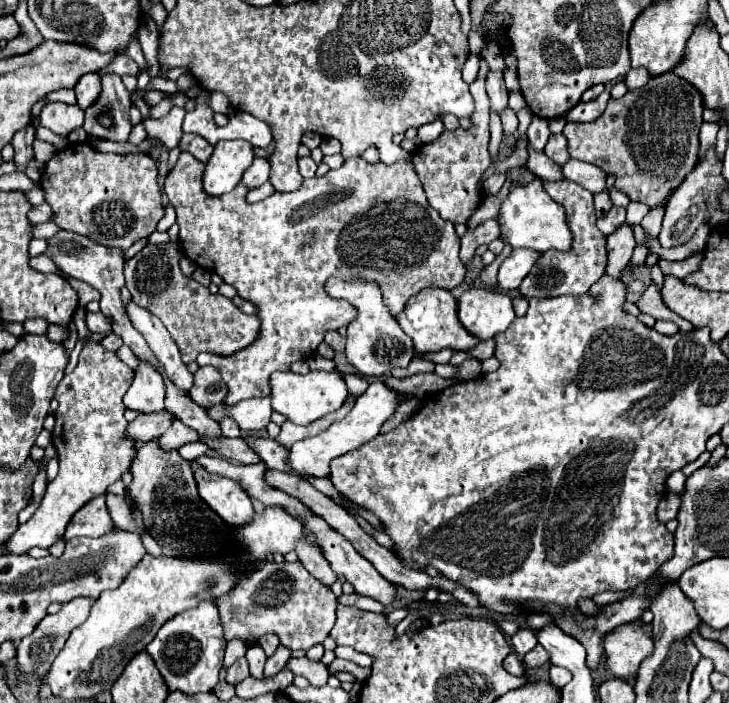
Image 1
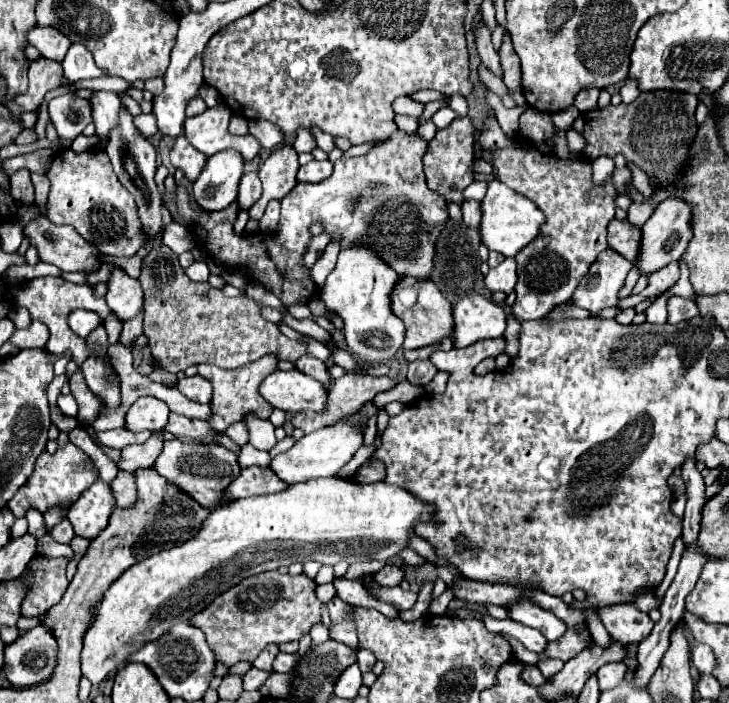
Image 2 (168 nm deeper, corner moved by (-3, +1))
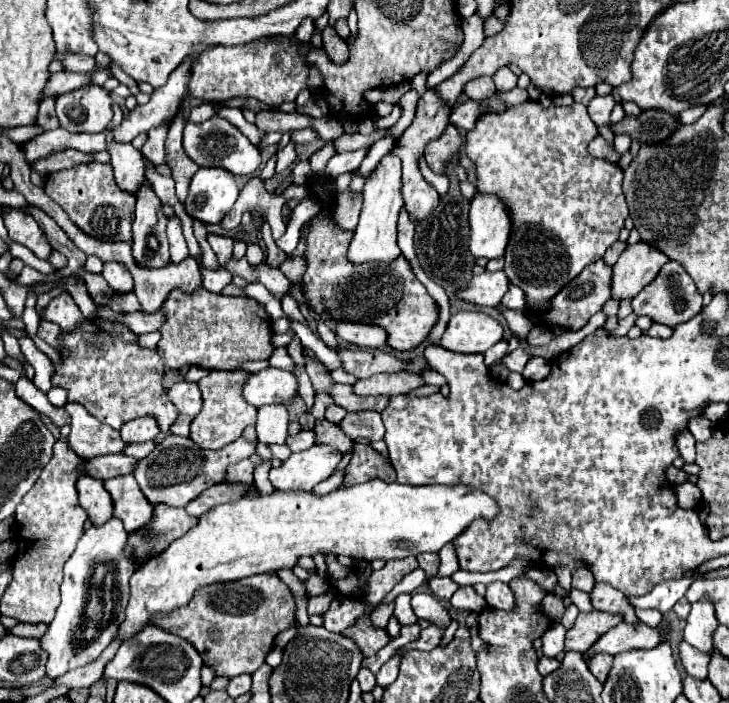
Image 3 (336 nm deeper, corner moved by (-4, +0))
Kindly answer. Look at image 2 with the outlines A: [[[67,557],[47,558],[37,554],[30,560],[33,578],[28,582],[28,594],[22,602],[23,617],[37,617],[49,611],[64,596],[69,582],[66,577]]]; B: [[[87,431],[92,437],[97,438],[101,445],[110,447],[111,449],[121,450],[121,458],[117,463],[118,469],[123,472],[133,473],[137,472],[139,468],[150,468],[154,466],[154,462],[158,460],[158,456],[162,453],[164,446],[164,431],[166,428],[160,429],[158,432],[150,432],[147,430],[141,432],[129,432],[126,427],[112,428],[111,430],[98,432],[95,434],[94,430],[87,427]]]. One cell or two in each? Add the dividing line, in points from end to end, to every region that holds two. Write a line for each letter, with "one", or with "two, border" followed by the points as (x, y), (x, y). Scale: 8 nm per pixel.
A: one
B: two, border (151, 432), (144, 442), (128, 444), (121, 450)

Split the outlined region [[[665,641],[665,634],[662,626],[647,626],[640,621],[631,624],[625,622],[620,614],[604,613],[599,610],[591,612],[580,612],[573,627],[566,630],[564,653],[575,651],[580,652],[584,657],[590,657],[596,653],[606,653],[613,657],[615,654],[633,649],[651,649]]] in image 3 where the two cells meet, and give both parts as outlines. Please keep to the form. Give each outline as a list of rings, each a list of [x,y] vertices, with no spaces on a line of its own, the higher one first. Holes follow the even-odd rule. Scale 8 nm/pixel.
[[[599,610],[580,612],[573,627],[566,630],[564,653],[575,651],[582,655],[588,652],[595,642],[614,626],[624,621],[620,614],[604,613]]]
[[[622,621],[617,626],[608,630],[606,634],[602,634],[601,638],[597,640],[591,649],[584,653],[584,657],[590,657],[592,654],[596,653],[606,653],[613,657],[615,654],[620,654],[626,652],[627,650],[633,649],[651,649],[654,646],[659,646],[659,644],[665,641],[665,634],[662,630],[662,626],[647,626],[640,621],[635,621],[631,624],[630,622]]]

